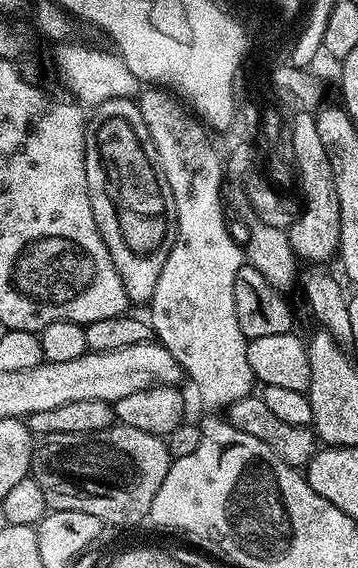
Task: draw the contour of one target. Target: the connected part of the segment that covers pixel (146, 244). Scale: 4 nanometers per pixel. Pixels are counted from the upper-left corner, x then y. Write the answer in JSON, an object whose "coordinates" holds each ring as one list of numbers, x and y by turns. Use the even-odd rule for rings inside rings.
{"coordinates":[[133,98,109,99,89,112,86,120,86,184,90,194,92,217,96,217,100,237,114,239,114,243,109,243,106,248,120,273,127,300,131,304,145,304,152,297,156,281,160,281,160,273,164,269,164,263,158,261,158,247,168,221,176,221,176,209,172,189,162,176,154,153,152,133,148,133,148,125,144,125,144,117],[120,239,136,239,134,247,136,251,140,251,136,253,136,259,132,253,122,255,122,247,128,243,122,243]]}

